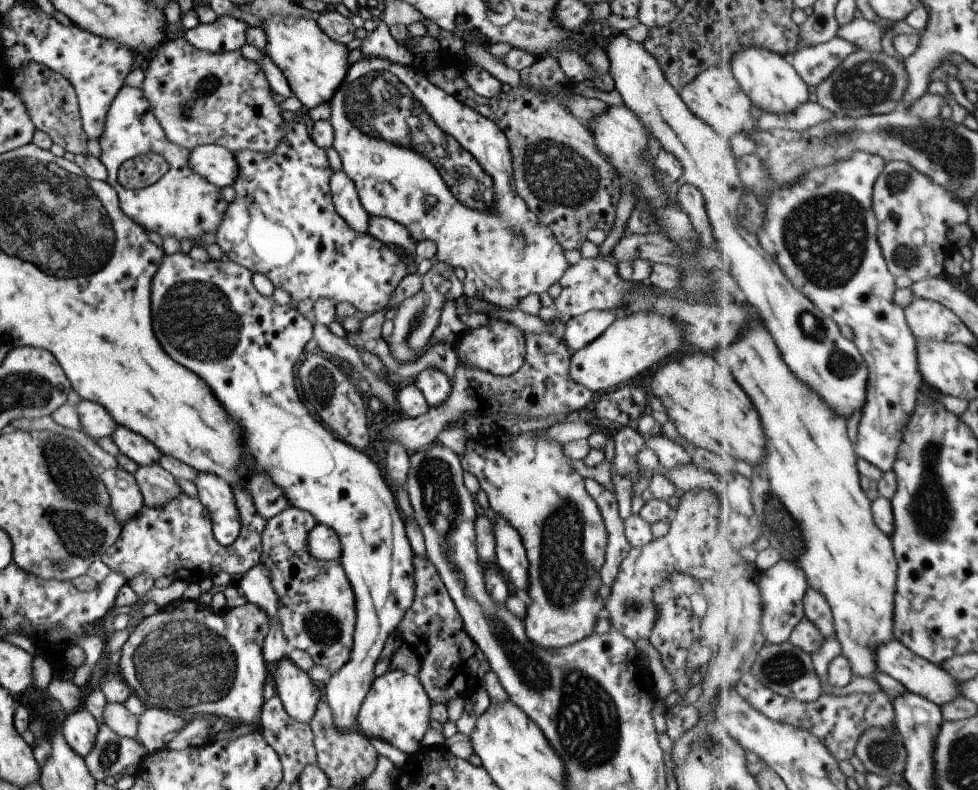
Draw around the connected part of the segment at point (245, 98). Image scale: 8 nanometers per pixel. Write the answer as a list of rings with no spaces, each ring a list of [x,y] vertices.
[[[176,38],[160,43],[146,58],[148,66],[140,90],[171,144],[188,151],[201,145],[219,145],[232,152],[271,152],[283,140],[286,122],[282,109],[272,98],[274,90],[260,66],[244,59],[241,50],[210,53],[196,49],[184,38]]]

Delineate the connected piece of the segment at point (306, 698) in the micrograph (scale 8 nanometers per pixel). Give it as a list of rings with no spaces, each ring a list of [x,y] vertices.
[[[288,654],[276,663],[275,666],[270,668],[269,680],[274,682],[275,695],[280,698],[286,713],[292,719],[301,721],[302,723],[309,723],[315,716],[317,705],[323,698],[321,686],[313,682],[306,671],[297,668],[291,662]]]

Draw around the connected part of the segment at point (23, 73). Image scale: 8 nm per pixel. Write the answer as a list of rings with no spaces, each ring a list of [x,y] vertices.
[[[29,63],[10,76],[10,85],[25,103],[28,115],[37,130],[50,136],[53,144],[60,145],[74,155],[87,154],[87,135],[81,122],[80,105],[72,84],[46,66]]]

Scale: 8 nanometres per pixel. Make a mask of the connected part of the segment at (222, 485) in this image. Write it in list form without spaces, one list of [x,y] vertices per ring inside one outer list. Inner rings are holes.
[[[197,472],[195,484],[198,488],[198,499],[212,518],[215,540],[222,547],[235,544],[241,532],[241,521],[231,486],[221,477],[202,472]]]

